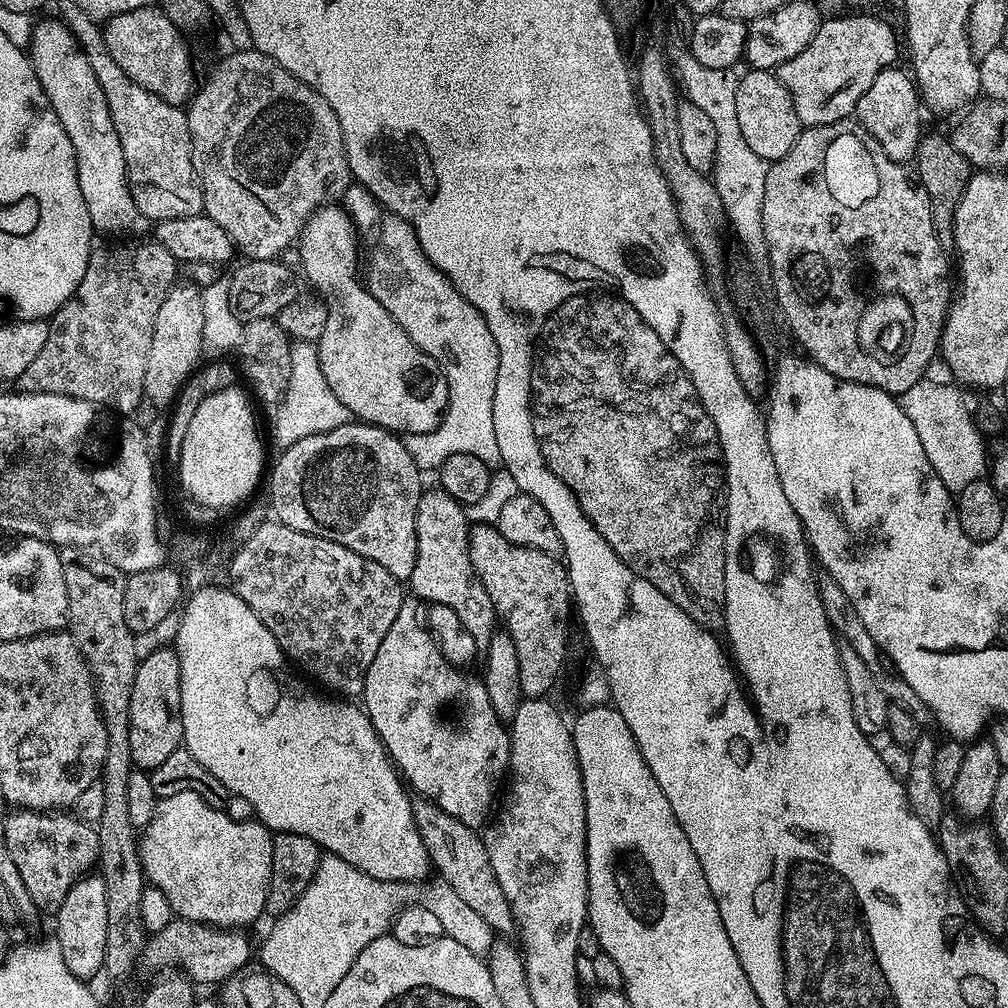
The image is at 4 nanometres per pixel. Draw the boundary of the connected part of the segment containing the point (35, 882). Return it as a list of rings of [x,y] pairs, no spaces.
[[[12,810],[12,813],[3,817],[6,824],[6,850],[18,868],[22,886],[26,886],[26,894],[30,894],[33,909],[40,911],[41,908],[48,914],[60,909],[70,886],[74,886],[81,876],[93,871],[100,855],[95,827],[75,815],[64,815],[68,814]]]

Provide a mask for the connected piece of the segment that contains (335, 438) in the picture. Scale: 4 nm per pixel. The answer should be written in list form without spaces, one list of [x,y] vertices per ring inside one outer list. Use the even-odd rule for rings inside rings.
[[[349,422],[329,432],[310,434],[306,438],[294,442],[289,448],[283,449],[279,455],[276,465],[273,468],[271,465],[270,475],[267,477],[267,480],[269,479],[268,492],[272,495],[271,515],[275,519],[279,520],[281,524],[290,526],[290,530],[298,530],[302,534],[314,534],[318,538],[338,542],[342,546],[346,546],[346,550],[354,550],[354,554],[362,554],[362,558],[370,558],[370,562],[378,562],[378,566],[390,570],[390,574],[394,574],[394,578],[398,578],[402,582],[411,581],[416,561],[416,511],[422,495],[422,487],[420,488],[422,469],[414,466],[414,458],[410,458],[403,439],[397,433],[390,432],[386,428],[378,428],[375,424]]]

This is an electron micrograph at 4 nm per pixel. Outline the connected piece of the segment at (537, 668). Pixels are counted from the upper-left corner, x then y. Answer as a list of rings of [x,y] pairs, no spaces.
[[[473,523],[468,533],[468,545],[470,562],[474,562],[474,570],[486,594],[490,594],[499,623],[503,631],[514,638],[525,697],[547,697],[568,656],[568,615],[571,612],[573,615],[574,597],[567,567],[553,553],[510,542],[491,523]]]

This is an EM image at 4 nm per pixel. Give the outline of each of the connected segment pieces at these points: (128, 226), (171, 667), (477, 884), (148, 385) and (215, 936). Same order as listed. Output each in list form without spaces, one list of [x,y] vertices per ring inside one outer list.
[[[59,19],[44,20],[41,24],[37,23],[32,30],[32,42],[30,45],[30,67],[36,75],[36,83],[42,86],[42,90],[46,94],[47,100],[52,107],[52,115],[58,118],[58,122],[62,126],[62,130],[66,130],[66,138],[68,139],[68,147],[74,150],[74,158],[76,159],[76,186],[82,190],[82,198],[84,199],[84,211],[90,214],[90,222],[93,229],[97,233],[105,232],[108,236],[136,236],[132,238],[140,238],[144,231],[149,231],[150,221],[142,214],[142,210],[138,210],[138,206],[134,206],[134,198],[130,194],[130,186],[128,185],[128,175],[126,174],[126,158],[122,158],[122,142],[118,142],[118,132],[114,130],[114,122],[110,119],[110,108],[106,106],[106,96],[102,94],[102,88],[98,86],[98,78],[94,78],[94,70],[90,70],[90,62],[86,62],[80,45],[76,43],[76,39],[72,36],[72,31],[66,27]]]
[[[171,647],[156,648],[141,659],[134,674],[134,690],[130,690],[128,733],[133,765],[140,770],[162,766],[174,750],[182,747],[184,731],[180,721],[180,663]]]
[[[417,799],[412,805],[412,813],[431,867],[440,871],[439,879],[451,886],[454,894],[458,894],[462,902],[467,902],[492,927],[493,933],[511,933],[516,920],[512,917],[510,902],[506,902],[506,894],[502,894],[502,886],[498,886],[498,878],[494,878],[494,866],[490,866],[483,835],[477,829],[458,822],[458,818],[446,814],[430,800]]]
[[[177,282],[162,298],[158,318],[154,318],[154,338],[150,338],[150,354],[146,354],[144,400],[156,408],[167,409],[180,393],[180,386],[201,363],[200,351],[206,348],[202,334],[201,289],[191,282]]]
[[[173,918],[164,929],[147,937],[142,953],[142,964],[155,970],[175,966],[193,985],[213,984],[219,986],[238,970],[249,967],[254,956],[254,944],[235,928],[215,928],[213,924],[199,924],[193,920]]]

